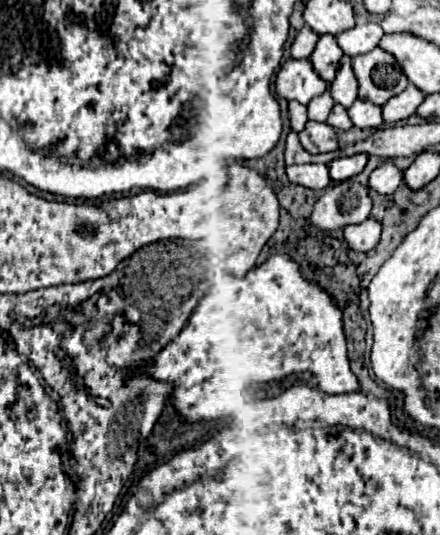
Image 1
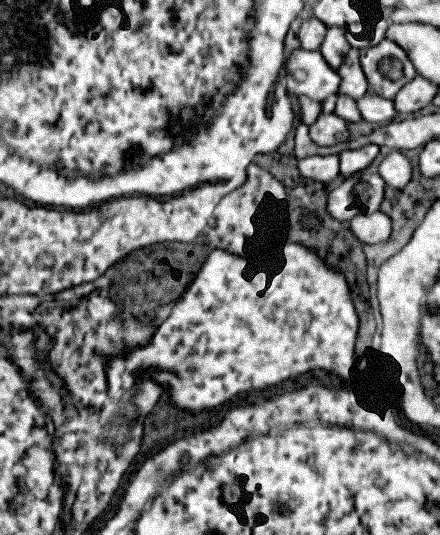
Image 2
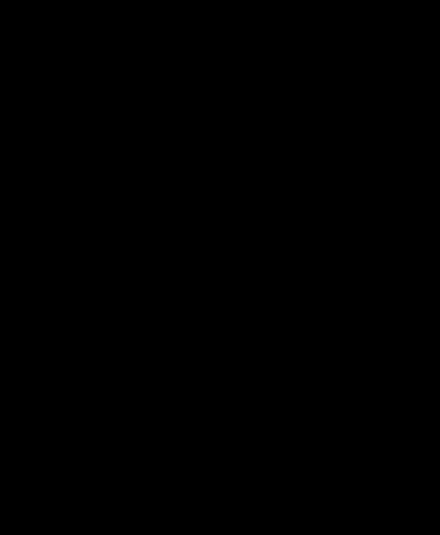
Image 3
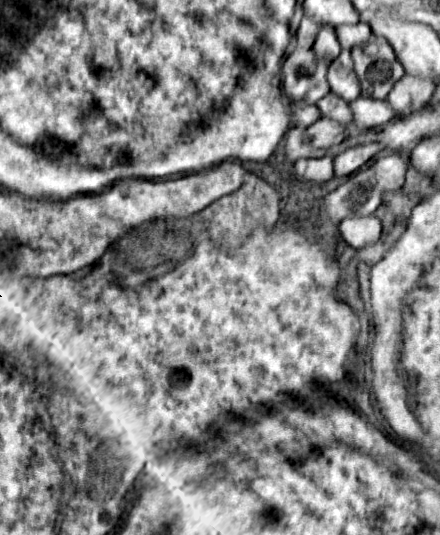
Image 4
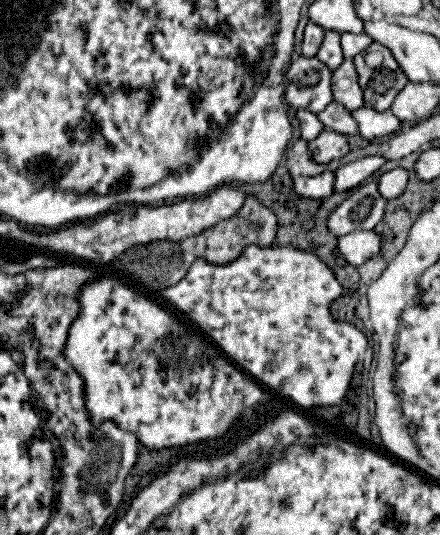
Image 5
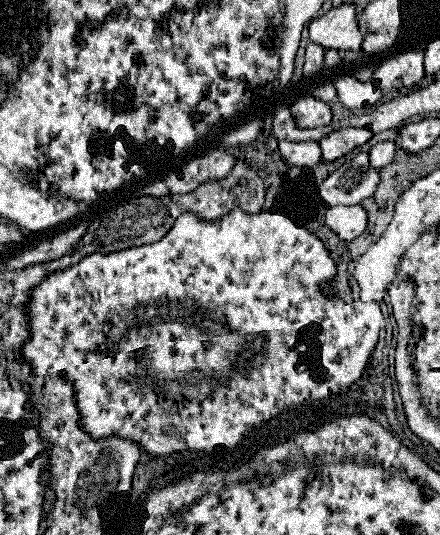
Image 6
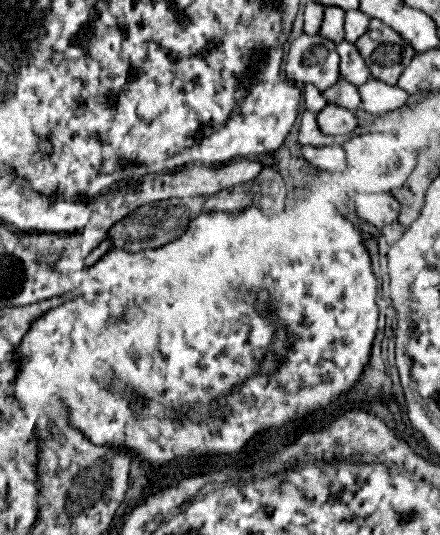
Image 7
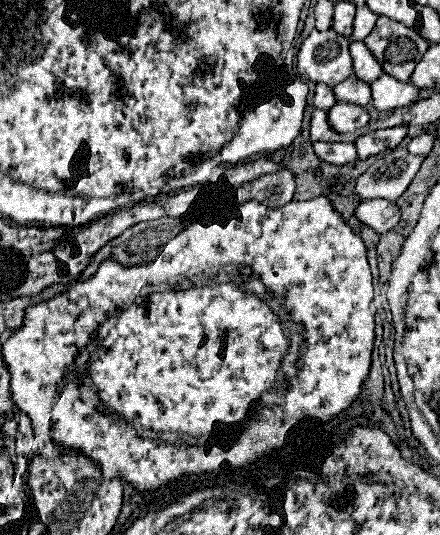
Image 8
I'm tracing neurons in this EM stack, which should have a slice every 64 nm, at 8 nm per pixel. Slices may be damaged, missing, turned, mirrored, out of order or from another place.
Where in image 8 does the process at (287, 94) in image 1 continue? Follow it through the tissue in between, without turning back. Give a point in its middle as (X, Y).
(326, 57)

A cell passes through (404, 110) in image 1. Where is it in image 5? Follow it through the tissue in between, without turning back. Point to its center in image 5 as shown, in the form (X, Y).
(416, 101)

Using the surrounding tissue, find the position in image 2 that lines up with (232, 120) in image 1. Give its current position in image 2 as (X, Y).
(228, 143)

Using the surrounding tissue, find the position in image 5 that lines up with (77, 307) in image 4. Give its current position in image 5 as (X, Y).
(91, 295)

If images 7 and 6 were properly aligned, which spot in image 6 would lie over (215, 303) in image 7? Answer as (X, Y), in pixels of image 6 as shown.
(186, 309)

